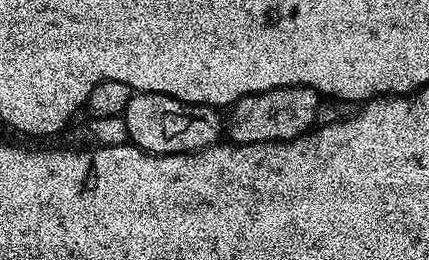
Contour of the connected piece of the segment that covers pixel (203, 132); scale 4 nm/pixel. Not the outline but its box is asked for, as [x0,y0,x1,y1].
[126,92,226,153]

